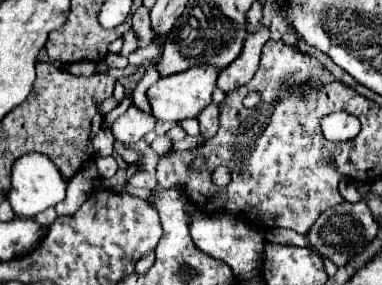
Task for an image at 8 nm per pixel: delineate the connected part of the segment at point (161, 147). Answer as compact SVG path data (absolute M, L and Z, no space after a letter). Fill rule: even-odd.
M156 136L150 146L152 146L152 150L154 150L158 156L162 156L162 154L168 154L168 152L170 152L170 142L172 142L172 140L170 140L168 136Z

